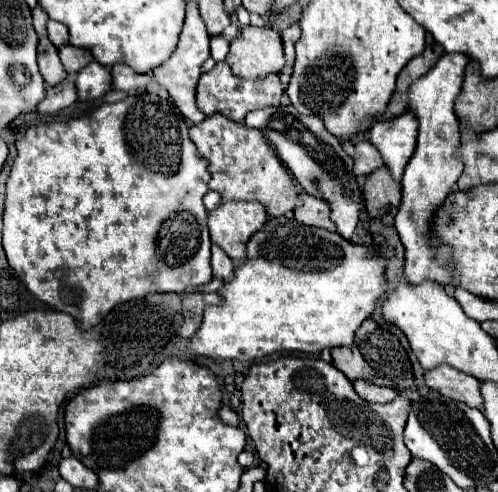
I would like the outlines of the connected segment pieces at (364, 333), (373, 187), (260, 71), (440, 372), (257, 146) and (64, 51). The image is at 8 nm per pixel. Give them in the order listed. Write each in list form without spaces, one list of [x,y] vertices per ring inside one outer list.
[[[366,319],[362,327],[356,331],[354,347],[336,347],[332,349],[332,361],[334,365],[350,379],[364,379],[378,383],[380,387],[392,387],[396,391],[406,391],[414,387],[414,373],[412,363],[408,359],[406,349],[400,345],[400,341],[384,327],[380,327],[374,319]]]
[[[386,167],[376,169],[368,175],[364,185],[364,205],[370,217],[382,217],[390,207],[400,205],[402,185],[394,181],[392,173]]]
[[[244,27],[242,29],[242,37],[234,39],[230,43],[230,51],[226,57],[226,63],[230,65],[232,73],[244,79],[260,79],[266,77],[270,73],[280,73],[286,65],[286,57],[284,57],[284,47],[282,47],[282,39],[280,35],[272,29],[272,27]]]
[[[440,365],[436,369],[426,371],[426,385],[434,391],[440,391],[444,397],[454,401],[462,401],[468,407],[482,407],[480,381],[472,375],[466,375],[454,367]]]
[[[218,113],[208,115],[200,125],[192,125],[190,139],[196,143],[200,155],[208,159],[208,171],[212,173],[210,189],[218,191],[222,199],[258,201],[266,207],[270,217],[280,217],[298,207],[300,199],[292,175],[258,129],[248,129]]]
[[[64,45],[58,49],[58,53],[60,53],[60,61],[70,77],[74,77],[80,69],[84,69],[84,65],[92,63],[92,59],[94,59],[88,49],[80,49],[74,45]]]

